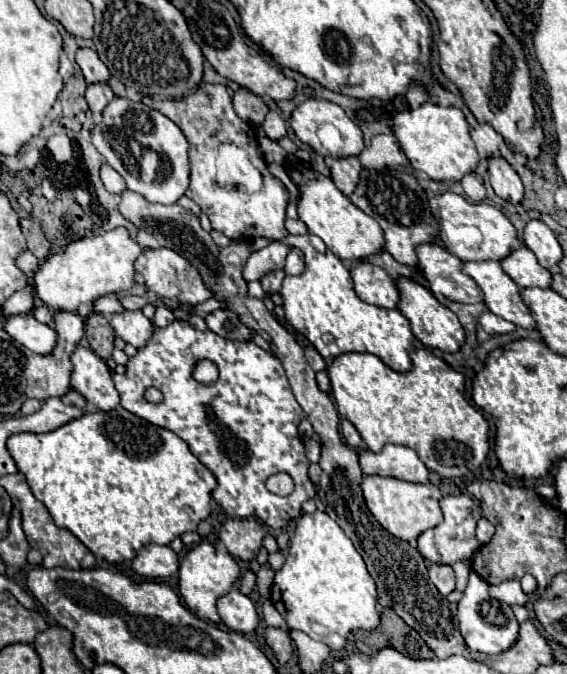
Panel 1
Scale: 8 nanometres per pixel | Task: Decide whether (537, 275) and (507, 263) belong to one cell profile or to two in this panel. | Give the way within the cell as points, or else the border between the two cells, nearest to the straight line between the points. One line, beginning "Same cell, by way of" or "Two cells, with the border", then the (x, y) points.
Same cell, by way of (522, 266)

